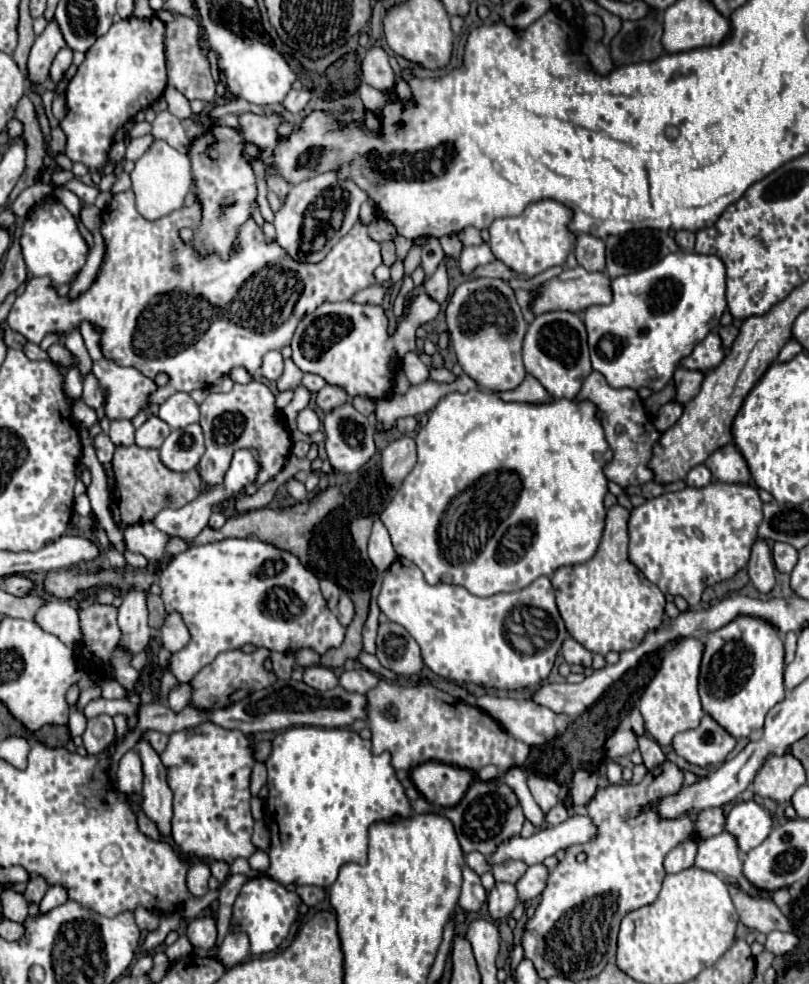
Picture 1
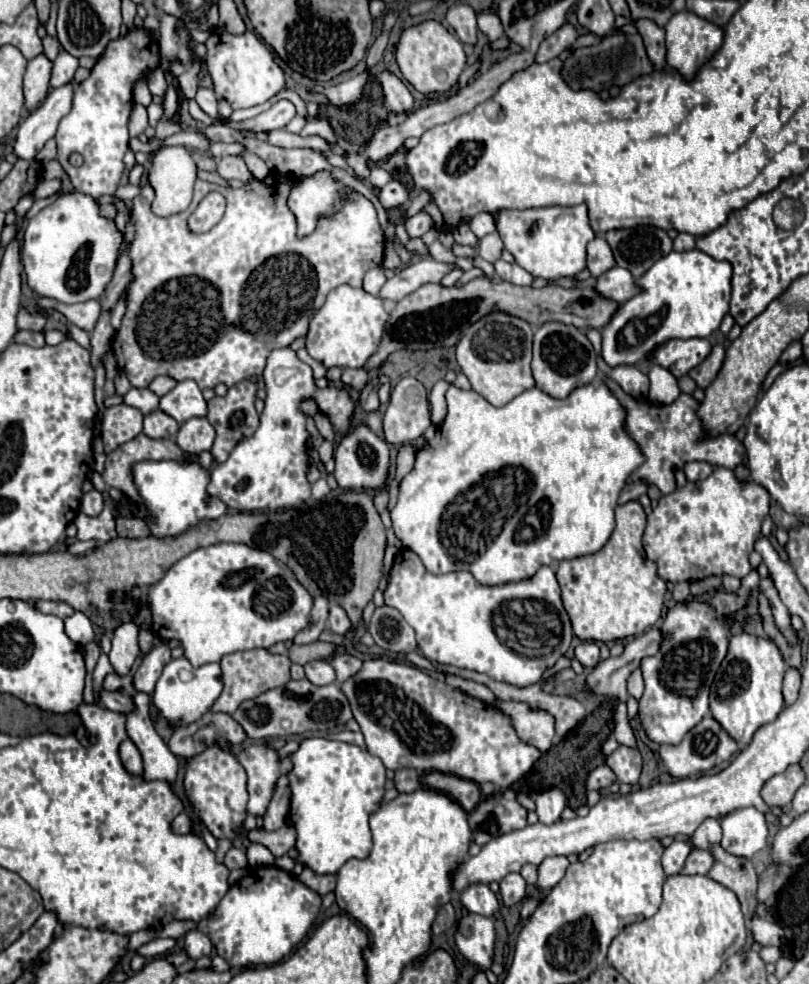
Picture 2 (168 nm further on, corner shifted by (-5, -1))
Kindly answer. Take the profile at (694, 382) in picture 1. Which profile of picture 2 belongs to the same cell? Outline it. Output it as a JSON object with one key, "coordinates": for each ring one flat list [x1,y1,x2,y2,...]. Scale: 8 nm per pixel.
{"coordinates":[[716,344,716,346,712,348,712,354,710,354,702,364,698,364,694,370,690,370,688,376,696,382,696,386,698,386,700,390,704,390,704,388,708,388,708,384,716,378,718,370,720,370,720,366,722,366,722,360,724,360,724,348,722,348,720,344]]}

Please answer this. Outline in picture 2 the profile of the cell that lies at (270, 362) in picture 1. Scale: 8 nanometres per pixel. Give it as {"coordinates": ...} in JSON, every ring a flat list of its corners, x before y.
{"coordinates":[[292,348,272,350,264,368,266,382,266,408,260,414,260,428,254,436,238,442,232,450,230,458,222,464,216,464,210,472,208,494,212,498,222,500,228,508,236,508,240,512,254,510,278,510,284,506,300,506,312,498,310,484,306,480,308,470,308,432,306,432,306,416,298,410,298,402,302,398,318,398,320,410,330,418,332,426,340,432,348,432,350,414,354,410,354,402,350,400,344,388,328,386,318,390,314,386,312,370,304,362,298,360]]}

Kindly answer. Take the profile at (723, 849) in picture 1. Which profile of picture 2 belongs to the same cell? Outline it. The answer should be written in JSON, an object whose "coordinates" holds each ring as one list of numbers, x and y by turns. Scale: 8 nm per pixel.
{"coordinates":[[694,848,684,864,682,874,708,874,712,864,714,864,714,856,710,854,710,850]]}

